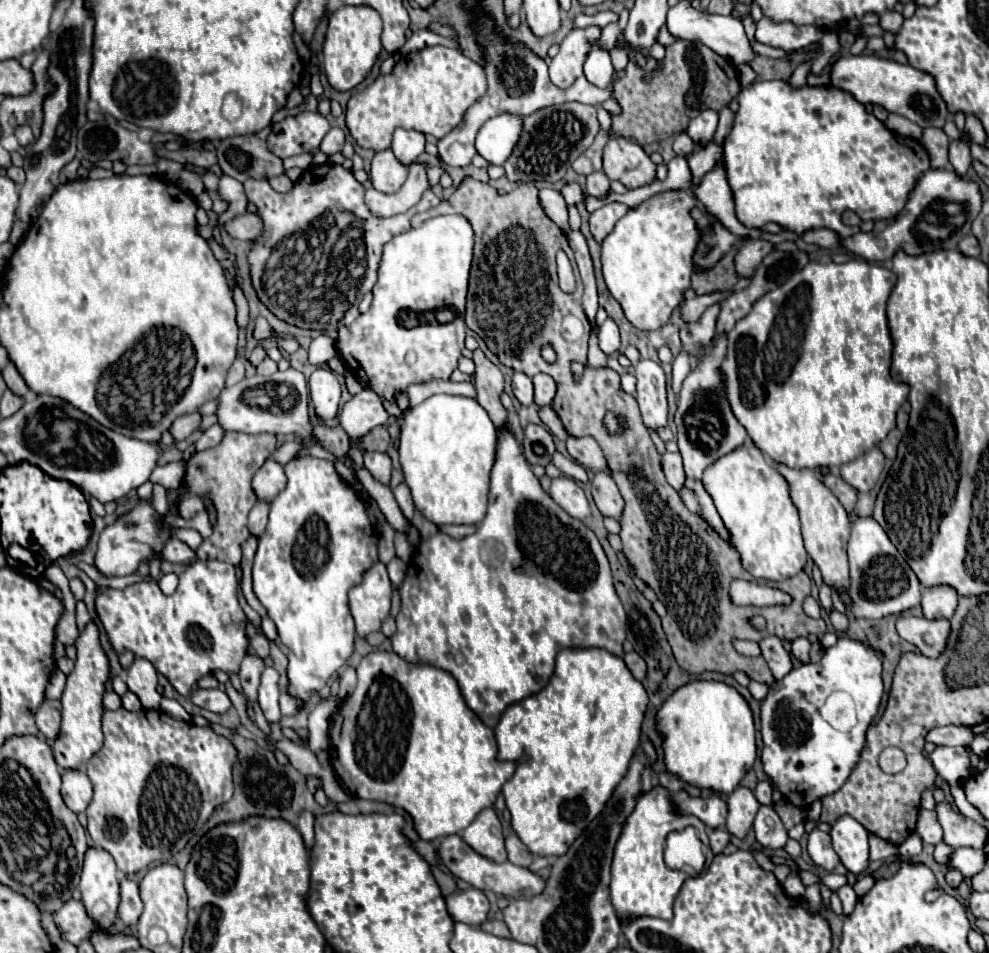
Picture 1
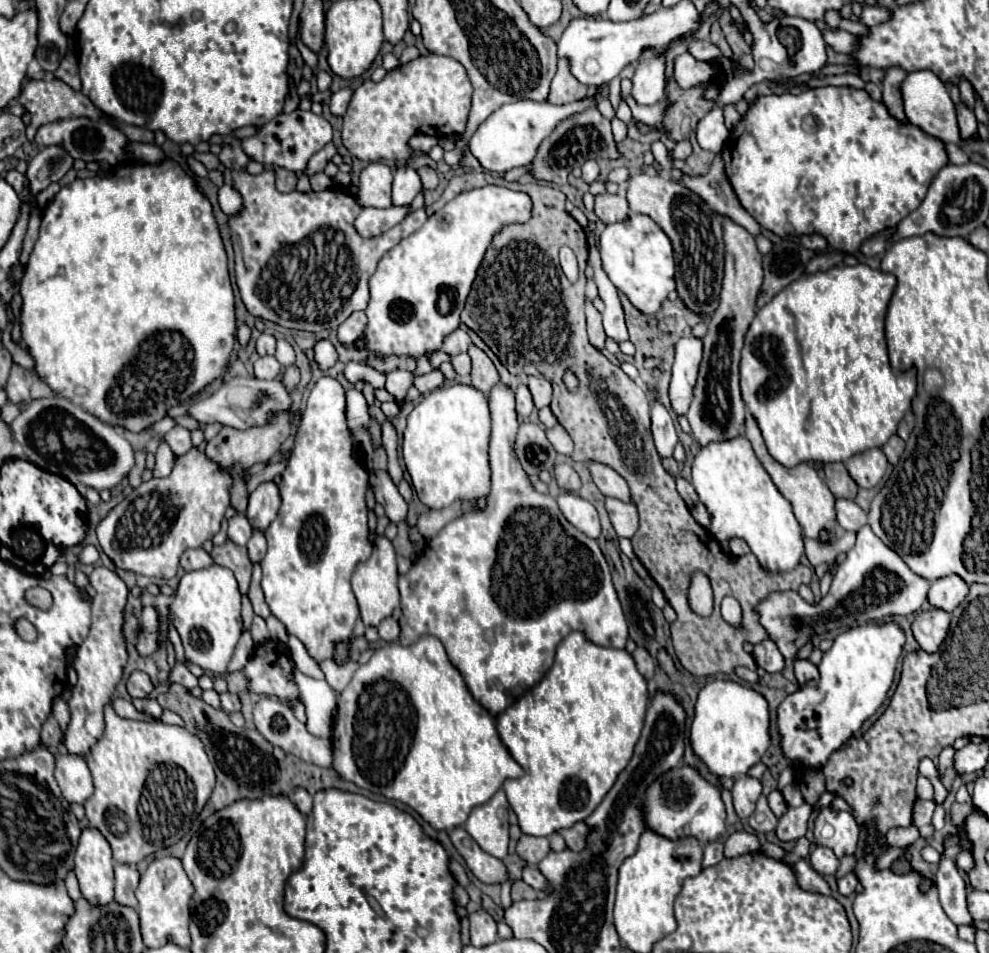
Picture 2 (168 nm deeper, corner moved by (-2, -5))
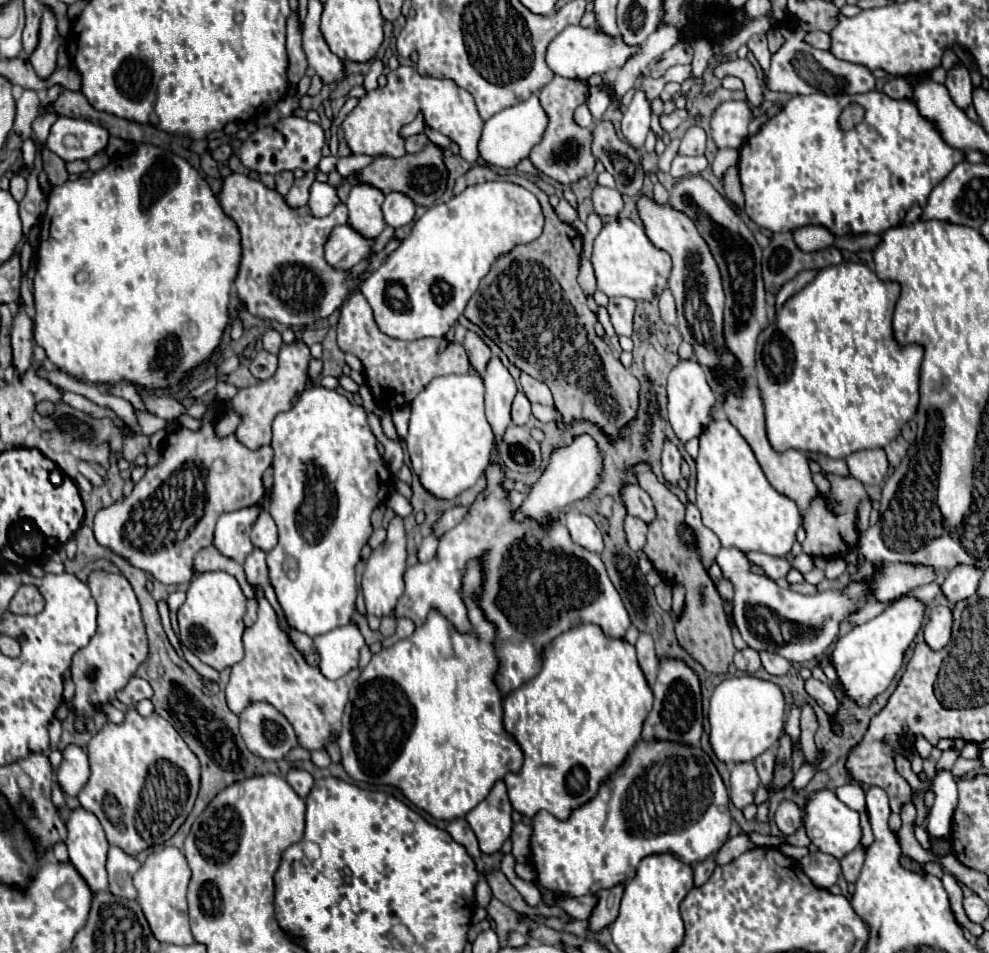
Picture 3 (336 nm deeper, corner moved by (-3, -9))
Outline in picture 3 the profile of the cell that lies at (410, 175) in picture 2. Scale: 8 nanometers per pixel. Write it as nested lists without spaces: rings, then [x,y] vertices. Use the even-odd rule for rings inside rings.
[[[388,193],[382,211],[384,211],[384,221],[394,229],[398,229],[414,219],[416,205],[410,197],[404,197],[404,193]]]

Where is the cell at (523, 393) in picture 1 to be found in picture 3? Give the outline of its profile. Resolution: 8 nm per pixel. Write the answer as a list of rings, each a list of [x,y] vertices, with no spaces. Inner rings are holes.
[[[518,391],[512,403],[512,421],[514,425],[526,425],[528,419],[530,419],[530,401],[522,391]]]

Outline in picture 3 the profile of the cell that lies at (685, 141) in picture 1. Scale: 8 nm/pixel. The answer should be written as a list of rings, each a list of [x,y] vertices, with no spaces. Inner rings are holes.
[[[690,127],[682,137],[678,147],[678,155],[704,155],[706,149],[706,133],[702,127]]]

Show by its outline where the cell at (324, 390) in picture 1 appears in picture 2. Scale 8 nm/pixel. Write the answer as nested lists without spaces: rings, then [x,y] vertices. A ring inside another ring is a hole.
[[[323,377],[309,393],[307,407],[293,437],[293,449],[279,483],[281,509],[277,519],[265,531],[267,555],[261,561],[261,587],[271,613],[287,627],[287,633],[295,635],[307,647],[315,661],[329,659],[335,651],[335,643],[347,639],[353,633],[355,621],[359,617],[357,599],[351,591],[351,575],[357,563],[367,561],[371,555],[371,543],[367,539],[369,527],[365,505],[365,495],[369,491],[369,471],[355,455],[357,451],[345,415],[345,389],[339,381]]]

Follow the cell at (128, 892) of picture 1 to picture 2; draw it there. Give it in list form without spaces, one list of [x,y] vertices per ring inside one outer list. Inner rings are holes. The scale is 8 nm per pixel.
[[[115,863],[115,901],[121,905],[137,907],[135,885],[139,883],[139,871],[135,865]]]

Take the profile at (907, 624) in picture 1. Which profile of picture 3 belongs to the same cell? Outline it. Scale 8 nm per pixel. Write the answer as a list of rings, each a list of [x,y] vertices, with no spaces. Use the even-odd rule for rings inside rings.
[[[946,605],[934,607],[924,625],[924,641],[930,649],[940,651],[950,641],[952,631],[952,611]]]

